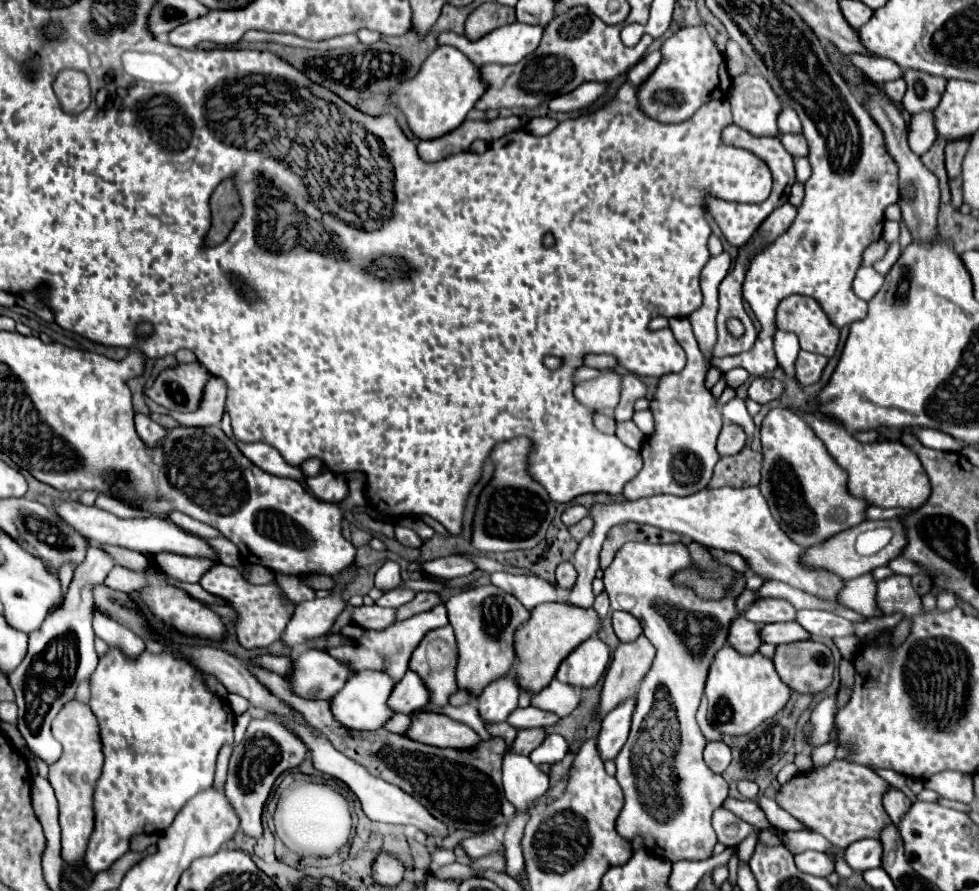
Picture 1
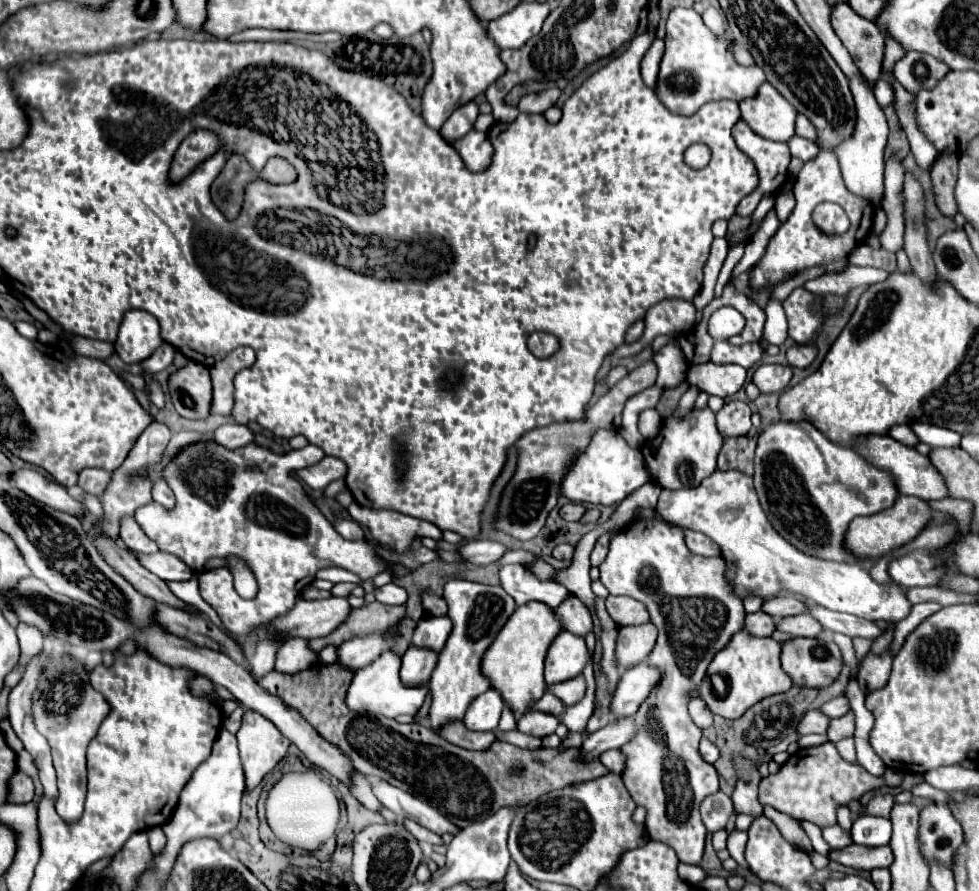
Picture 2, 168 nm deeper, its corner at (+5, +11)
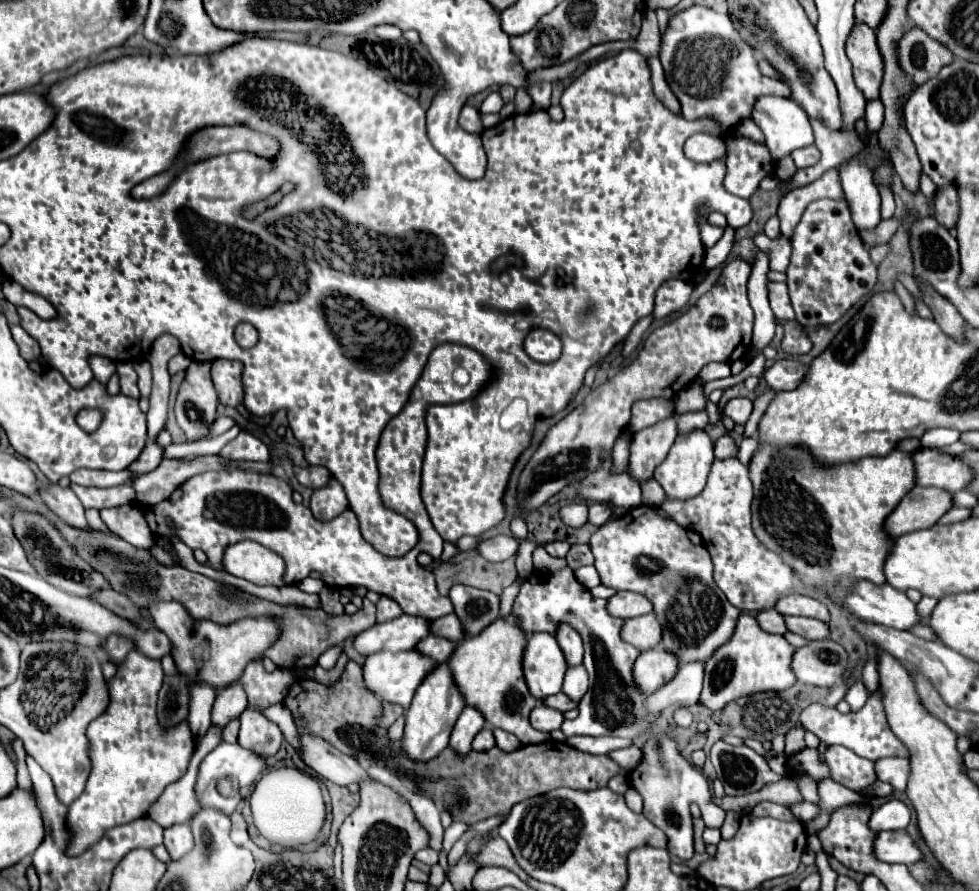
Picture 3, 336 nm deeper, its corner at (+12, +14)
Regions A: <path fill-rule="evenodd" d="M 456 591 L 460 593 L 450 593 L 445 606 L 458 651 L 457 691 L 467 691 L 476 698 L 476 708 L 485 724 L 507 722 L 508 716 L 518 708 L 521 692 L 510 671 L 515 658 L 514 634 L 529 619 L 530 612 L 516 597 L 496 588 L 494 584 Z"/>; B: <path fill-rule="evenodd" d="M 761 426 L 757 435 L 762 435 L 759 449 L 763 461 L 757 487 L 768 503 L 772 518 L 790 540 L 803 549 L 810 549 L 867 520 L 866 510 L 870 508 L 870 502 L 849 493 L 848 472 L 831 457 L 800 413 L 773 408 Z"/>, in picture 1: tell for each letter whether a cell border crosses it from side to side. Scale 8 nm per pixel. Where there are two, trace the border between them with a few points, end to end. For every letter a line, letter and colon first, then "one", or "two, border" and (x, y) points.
A: two, border (511, 675), (493, 680), (477, 698)
B: one

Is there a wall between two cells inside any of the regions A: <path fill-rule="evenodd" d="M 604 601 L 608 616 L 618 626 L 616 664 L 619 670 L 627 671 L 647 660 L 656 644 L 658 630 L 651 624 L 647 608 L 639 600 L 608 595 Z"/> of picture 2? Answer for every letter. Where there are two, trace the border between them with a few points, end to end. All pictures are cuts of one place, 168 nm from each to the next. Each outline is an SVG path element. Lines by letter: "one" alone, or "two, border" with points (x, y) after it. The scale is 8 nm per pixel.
A: two, border (650, 621), (634, 625), (618, 627)

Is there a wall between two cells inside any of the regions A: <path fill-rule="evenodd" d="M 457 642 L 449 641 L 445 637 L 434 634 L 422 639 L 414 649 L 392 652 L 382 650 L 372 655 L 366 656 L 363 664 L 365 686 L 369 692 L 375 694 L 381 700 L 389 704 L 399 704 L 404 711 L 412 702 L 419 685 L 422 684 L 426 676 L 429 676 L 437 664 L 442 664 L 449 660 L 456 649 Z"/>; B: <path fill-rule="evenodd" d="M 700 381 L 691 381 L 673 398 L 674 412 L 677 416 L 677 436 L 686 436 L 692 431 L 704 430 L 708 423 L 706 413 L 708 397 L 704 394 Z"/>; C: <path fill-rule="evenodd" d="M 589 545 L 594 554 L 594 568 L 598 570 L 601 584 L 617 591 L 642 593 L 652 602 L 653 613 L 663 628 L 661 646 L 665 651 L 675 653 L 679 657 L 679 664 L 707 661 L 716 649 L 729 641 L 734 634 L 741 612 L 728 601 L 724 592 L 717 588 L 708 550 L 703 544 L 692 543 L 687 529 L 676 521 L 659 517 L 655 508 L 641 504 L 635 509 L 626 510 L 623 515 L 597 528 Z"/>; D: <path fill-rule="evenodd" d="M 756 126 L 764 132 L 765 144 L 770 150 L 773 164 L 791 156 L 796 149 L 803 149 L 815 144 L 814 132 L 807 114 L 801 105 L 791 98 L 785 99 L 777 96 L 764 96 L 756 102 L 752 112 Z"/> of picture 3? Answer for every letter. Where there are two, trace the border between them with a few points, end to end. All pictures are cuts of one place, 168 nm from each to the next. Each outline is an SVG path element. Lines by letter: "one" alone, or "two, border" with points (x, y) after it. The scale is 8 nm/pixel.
A: two, border (415, 648), (428, 655), (437, 663)
B: two, border (705, 410), (686, 412), (677, 416)
C: one
D: one

